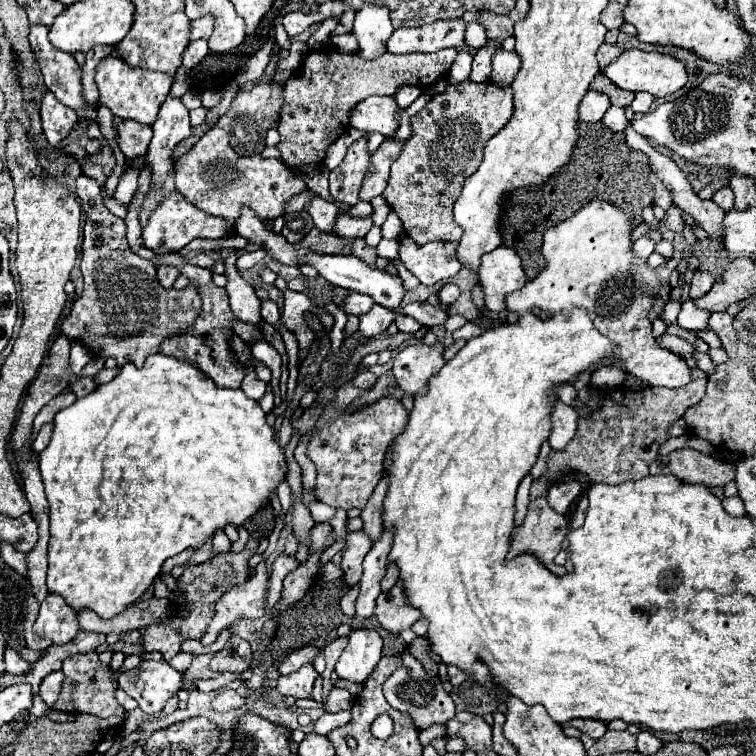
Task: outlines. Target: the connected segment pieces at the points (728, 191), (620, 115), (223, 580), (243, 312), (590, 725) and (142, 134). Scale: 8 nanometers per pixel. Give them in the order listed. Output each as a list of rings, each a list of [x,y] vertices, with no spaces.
[[[730,186],[720,188],[720,190],[712,196],[712,202],[716,202],[716,204],[718,204],[720,208],[724,208],[724,210],[734,208],[734,192],[732,192],[732,188],[730,188]]]
[[[610,106],[608,112],[604,114],[602,122],[604,122],[608,128],[612,128],[614,132],[624,132],[624,128],[630,124],[630,122],[626,120],[626,116],[624,116],[624,110],[618,108],[618,106]]]
[[[250,538],[250,542],[246,544],[244,552],[240,552],[240,554],[226,552],[226,554],[214,556],[212,560],[208,560],[204,564],[186,566],[184,572],[182,572],[182,576],[180,576],[180,580],[178,580],[178,588],[176,588],[176,592],[180,594],[180,598],[176,598],[174,604],[178,608],[190,608],[188,616],[184,616],[184,618],[172,618],[172,620],[166,620],[162,624],[152,624],[150,628],[144,628],[142,630],[142,634],[144,634],[142,646],[148,652],[154,652],[154,650],[160,652],[164,656],[164,660],[170,662],[180,652],[180,644],[186,638],[202,638],[206,626],[214,618],[214,606],[216,606],[218,598],[226,590],[230,590],[232,586],[242,584],[242,582],[248,580],[248,558],[252,554],[256,554],[256,546],[258,546],[258,540]]]
[[[236,252],[228,256],[228,296],[230,296],[230,308],[238,316],[238,320],[248,324],[258,324],[262,320],[260,316],[260,300],[254,294],[254,288],[244,282],[236,270]]]
[[[574,718],[574,720],[570,720],[570,722],[566,722],[566,724],[562,724],[564,728],[566,726],[574,726],[574,728],[578,728],[582,734],[588,734],[590,738],[594,738],[594,740],[598,740],[608,728],[606,728],[606,724],[604,722],[600,722],[600,720],[582,720],[582,718]]]
[[[124,120],[118,124],[118,148],[128,160],[144,156],[150,144],[152,128],[148,124],[138,124],[132,120]]]

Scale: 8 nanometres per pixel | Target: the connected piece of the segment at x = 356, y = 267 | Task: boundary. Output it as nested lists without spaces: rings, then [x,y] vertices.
[[[310,254],[306,256],[306,264],[314,266],[322,278],[326,278],[330,284],[334,286],[342,286],[354,292],[362,292],[362,294],[370,294],[374,298],[376,304],[382,304],[388,310],[396,310],[404,296],[406,296],[406,288],[400,276],[392,276],[388,270],[380,270],[380,268],[372,268],[368,264],[364,264],[360,258],[356,256],[320,256],[320,254]]]

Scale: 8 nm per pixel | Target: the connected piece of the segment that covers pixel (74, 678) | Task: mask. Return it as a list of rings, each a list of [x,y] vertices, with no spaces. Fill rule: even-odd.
[[[94,650],[92,652],[86,652],[86,654],[74,654],[74,656],[66,658],[64,664],[62,664],[64,690],[60,694],[60,700],[52,708],[48,708],[40,696],[36,694],[33,698],[33,704],[28,711],[37,717],[45,716],[49,711],[63,712],[66,714],[88,712],[88,714],[102,716],[102,718],[108,718],[108,716],[114,716],[114,714],[118,714],[118,716],[126,714],[124,708],[118,704],[118,700],[114,696],[114,692],[118,690],[118,682],[116,682],[116,678],[112,676],[112,672],[108,668],[110,666],[104,666],[102,668],[102,662],[98,660],[98,654]],[[82,692],[84,692],[84,698],[82,698]]]

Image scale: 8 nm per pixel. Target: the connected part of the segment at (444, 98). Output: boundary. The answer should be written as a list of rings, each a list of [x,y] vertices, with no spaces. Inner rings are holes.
[[[462,82],[462,84],[452,84],[446,88],[446,92],[436,94],[424,110],[420,110],[412,118],[412,136],[408,144],[404,146],[400,158],[392,164],[390,170],[390,180],[384,190],[384,198],[390,206],[394,206],[398,218],[404,224],[406,234],[418,242],[426,244],[432,240],[444,240],[444,242],[458,242],[462,236],[462,228],[454,222],[452,218],[452,208],[454,202],[458,200],[464,180],[476,172],[480,160],[482,160],[482,150],[486,142],[500,132],[502,126],[508,124],[514,112],[514,100],[512,100],[512,88],[500,88],[492,82]]]

